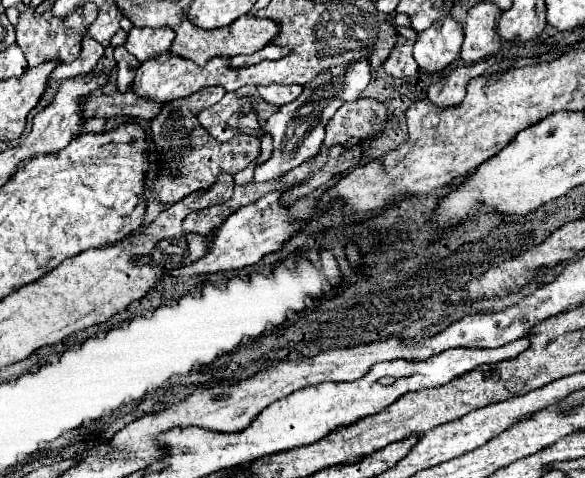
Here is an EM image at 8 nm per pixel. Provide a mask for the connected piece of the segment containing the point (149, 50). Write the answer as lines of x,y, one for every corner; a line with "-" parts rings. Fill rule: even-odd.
135,28
129,32
125,48
139,62
155,58
157,54
169,52
173,42
173,30
169,28

